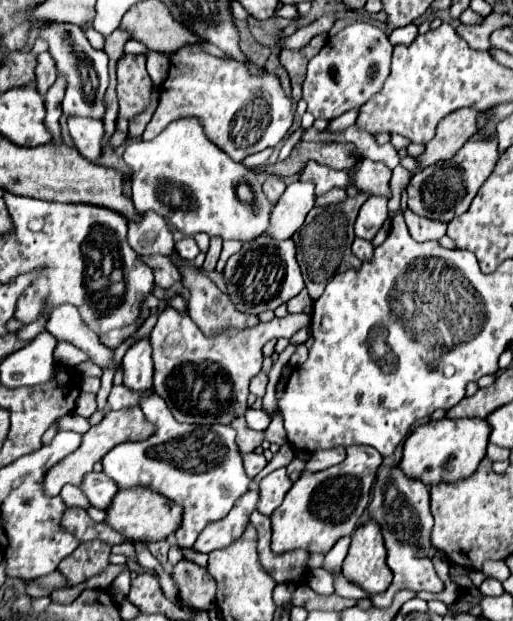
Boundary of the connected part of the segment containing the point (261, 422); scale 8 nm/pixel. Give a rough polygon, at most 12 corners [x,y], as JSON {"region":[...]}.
{"region":[[249,408],[244,417],[249,427],[264,431],[270,416],[262,409]]}

